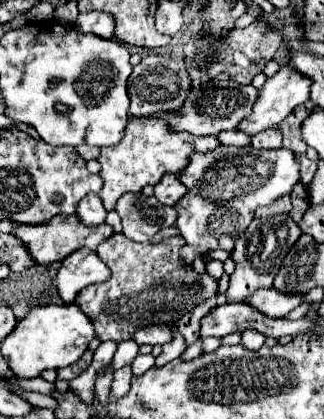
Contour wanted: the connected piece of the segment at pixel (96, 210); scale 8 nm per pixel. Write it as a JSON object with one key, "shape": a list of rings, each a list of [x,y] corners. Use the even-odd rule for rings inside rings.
{"shape":[[[87,195],[83,197],[83,201],[79,201],[77,205],[77,217],[83,225],[101,225],[105,223],[105,217],[107,217],[107,211],[103,207],[103,203],[99,201],[99,195]]]}

